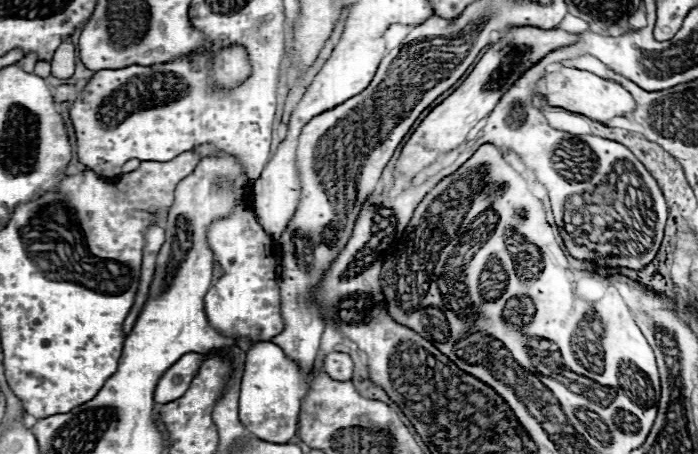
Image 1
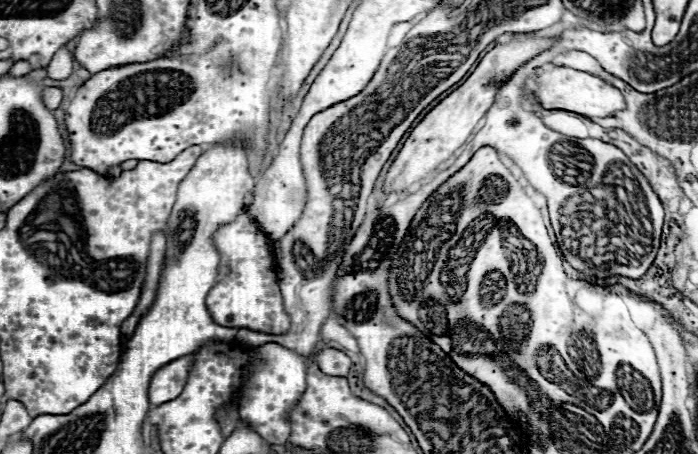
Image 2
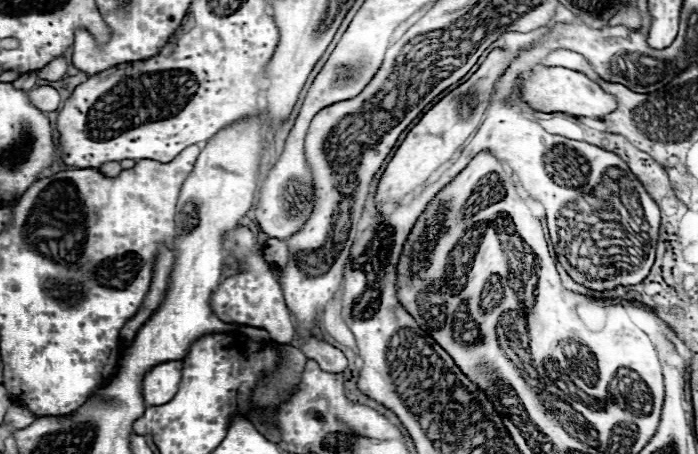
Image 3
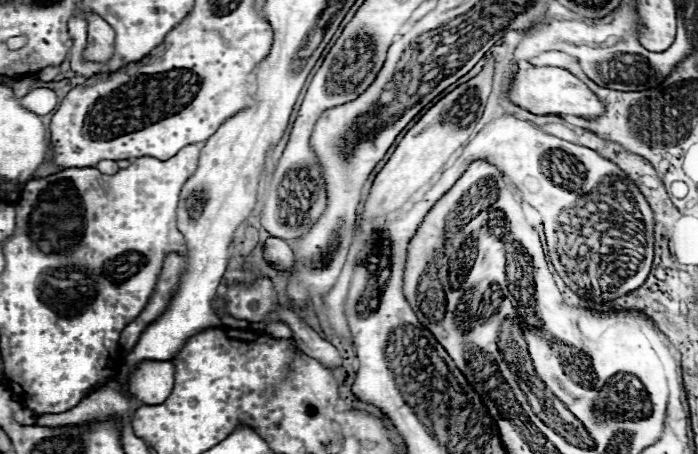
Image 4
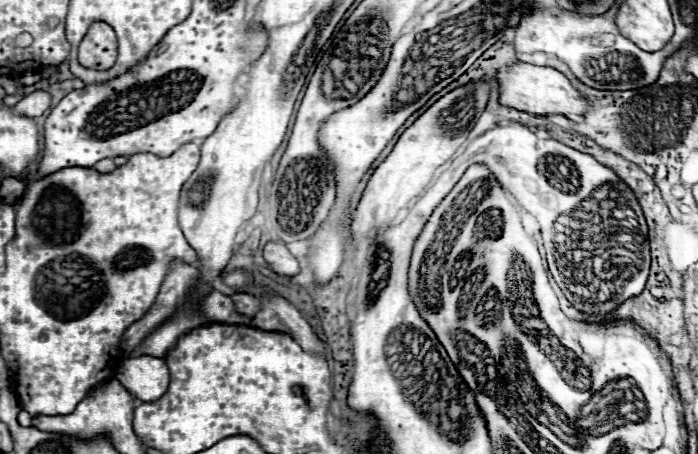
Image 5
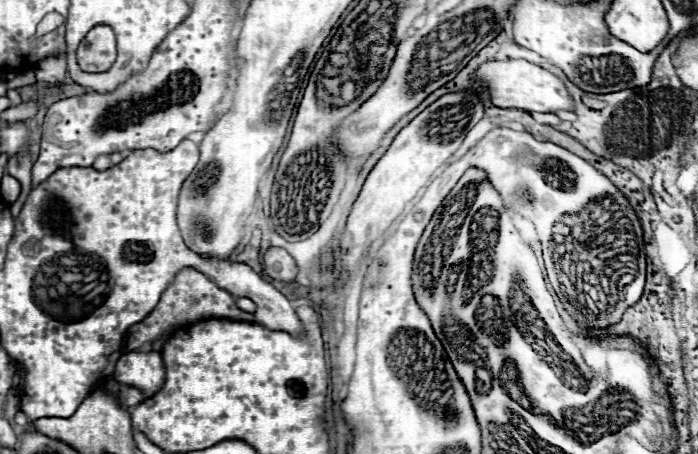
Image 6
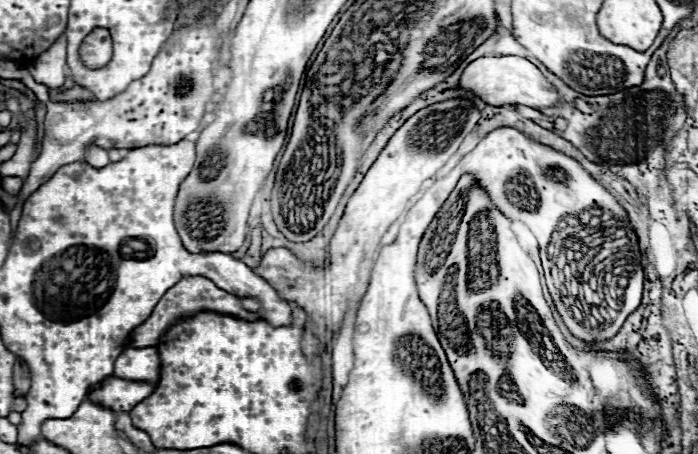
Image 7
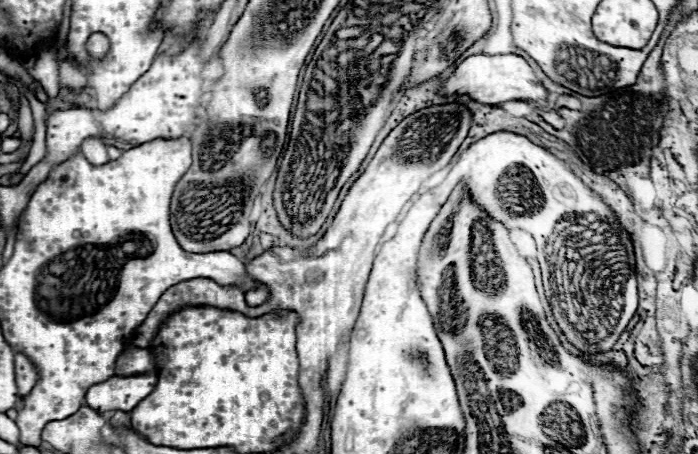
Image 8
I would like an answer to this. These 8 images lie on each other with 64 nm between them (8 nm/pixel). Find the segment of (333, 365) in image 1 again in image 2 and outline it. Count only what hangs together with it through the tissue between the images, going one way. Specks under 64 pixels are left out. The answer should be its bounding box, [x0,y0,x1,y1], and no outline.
[312,348,350,376]

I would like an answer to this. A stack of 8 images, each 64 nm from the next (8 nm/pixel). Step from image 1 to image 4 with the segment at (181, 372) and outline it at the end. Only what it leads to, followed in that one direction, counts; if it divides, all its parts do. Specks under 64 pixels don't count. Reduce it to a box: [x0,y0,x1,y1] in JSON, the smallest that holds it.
[128,360,174,404]

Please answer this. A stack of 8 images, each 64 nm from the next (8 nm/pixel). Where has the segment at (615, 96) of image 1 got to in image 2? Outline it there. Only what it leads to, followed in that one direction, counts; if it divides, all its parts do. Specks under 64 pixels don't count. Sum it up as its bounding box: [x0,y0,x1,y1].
[532,66,626,118]

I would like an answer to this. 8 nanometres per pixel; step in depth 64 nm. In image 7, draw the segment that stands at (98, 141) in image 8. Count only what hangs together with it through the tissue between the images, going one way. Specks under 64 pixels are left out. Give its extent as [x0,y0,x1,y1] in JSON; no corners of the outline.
[86,146,110,168]

